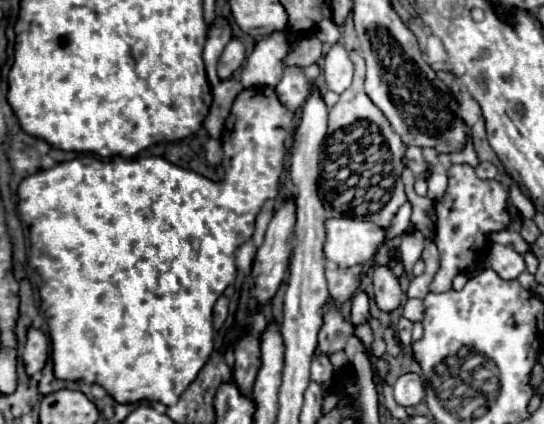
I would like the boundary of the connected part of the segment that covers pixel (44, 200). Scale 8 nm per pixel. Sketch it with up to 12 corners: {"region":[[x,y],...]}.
{"region":[[244,89],[214,183],[90,155],[18,185],[54,375],[174,405],[276,197]]}

